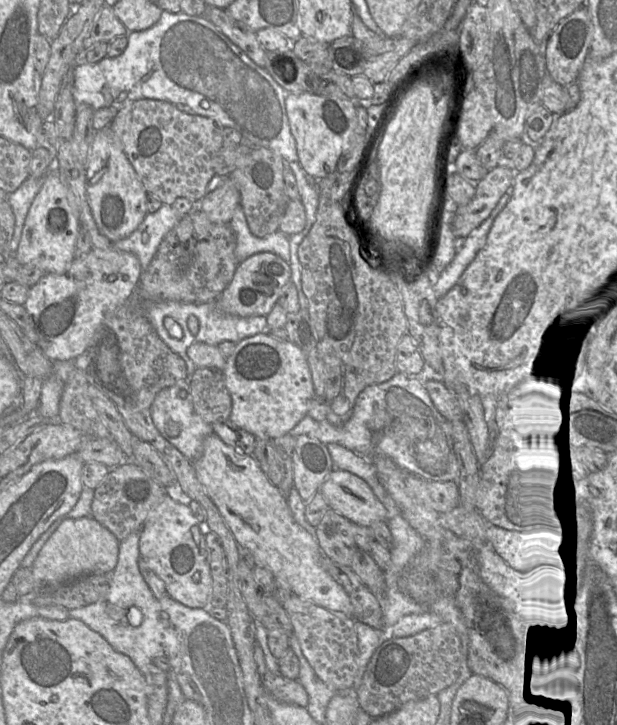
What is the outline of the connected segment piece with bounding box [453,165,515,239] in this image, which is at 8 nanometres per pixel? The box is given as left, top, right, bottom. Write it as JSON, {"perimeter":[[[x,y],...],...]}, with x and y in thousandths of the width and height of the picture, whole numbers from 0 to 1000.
{"perimeter":[[[806,228],[773,251],[767,274],[741,288],[734,306],[734,321],[741,330],[757,327],[767,316],[793,299],[814,269],[831,257],[833,244],[831,233]]]}

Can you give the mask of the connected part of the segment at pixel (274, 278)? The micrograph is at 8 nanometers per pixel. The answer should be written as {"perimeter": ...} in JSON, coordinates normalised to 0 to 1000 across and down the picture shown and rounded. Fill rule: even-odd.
{"perimeter":[[[438,348],[415,349],[387,363],[376,388],[350,414],[352,426],[371,434],[389,437],[433,436],[459,399],[472,388],[468,363]]]}

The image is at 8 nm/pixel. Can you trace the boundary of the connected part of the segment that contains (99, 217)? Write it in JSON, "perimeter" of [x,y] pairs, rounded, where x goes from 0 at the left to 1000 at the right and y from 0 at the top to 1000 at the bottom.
{"perimeter":[[[178,174],[154,183],[143,212],[139,266],[160,320],[180,334],[211,326],[240,294],[238,263]]]}

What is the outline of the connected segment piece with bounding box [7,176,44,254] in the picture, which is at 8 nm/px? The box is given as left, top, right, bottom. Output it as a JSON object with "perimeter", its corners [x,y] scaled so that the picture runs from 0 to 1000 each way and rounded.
{"perimeter":[[[47,243],[28,262],[18,268],[13,268],[11,277],[15,279],[24,298],[24,314],[16,334],[16,345],[19,350],[28,346],[41,302],[50,281],[65,263],[70,252],[70,244],[52,246]]]}

